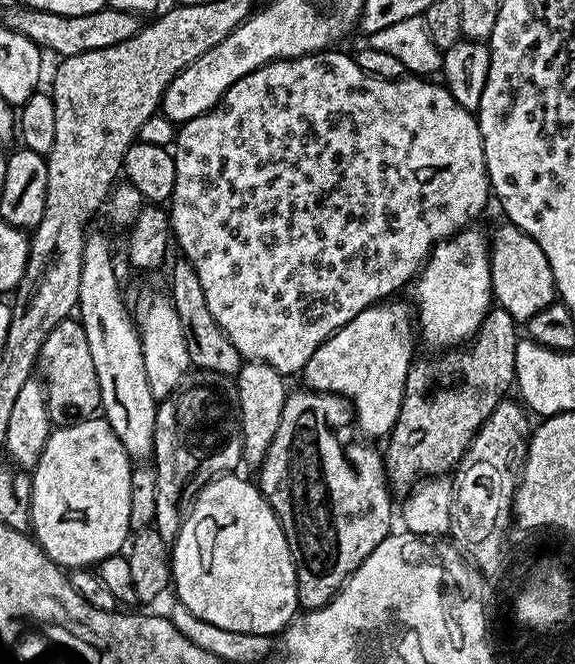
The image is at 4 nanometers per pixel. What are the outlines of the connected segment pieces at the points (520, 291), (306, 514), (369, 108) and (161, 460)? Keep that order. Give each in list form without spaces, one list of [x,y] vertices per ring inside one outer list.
[[[501,222],[496,233],[490,236],[490,278],[492,279],[492,295],[495,303],[506,310],[518,322],[527,322],[557,299],[558,293],[554,274],[550,270],[550,262],[546,254],[542,254],[542,246],[530,238],[518,226]]]
[[[289,391],[286,402],[282,406],[282,422],[278,422],[278,434],[274,434],[274,442],[270,442],[270,450],[266,454],[264,463],[259,465],[260,480],[258,487],[268,499],[268,505],[274,510],[282,530],[286,534],[286,542],[290,546],[290,554],[296,571],[296,602],[301,609],[321,608],[329,604],[339,592],[340,587],[358,570],[358,566],[393,531],[392,525],[392,499],[388,479],[384,474],[384,458],[379,451],[375,452],[363,439],[356,440],[357,433],[354,431],[354,413],[351,404],[343,396],[335,396],[332,392],[304,392]]]
[[[340,50],[313,52],[311,56],[295,56],[292,60],[272,60],[269,64],[263,64],[258,70],[238,78],[238,82],[234,82],[234,86],[230,86],[230,90],[226,90],[223,98],[209,112],[203,112],[198,118],[179,125],[174,141],[176,181],[167,214],[175,247],[177,244],[184,251],[181,252],[183,259],[188,260],[190,266],[194,266],[194,274],[198,274],[198,282],[202,282],[202,290],[206,294],[206,306],[210,306],[210,314],[214,314],[214,322],[218,322],[218,326],[222,326],[226,338],[230,338],[230,342],[234,342],[234,350],[238,350],[238,354],[245,361],[257,360],[266,366],[274,366],[274,370],[278,370],[285,378],[291,377],[291,372],[303,373],[306,362],[310,362],[310,354],[314,354],[314,350],[318,350],[318,346],[322,346],[322,342],[326,338],[330,338],[342,326],[346,326],[346,322],[350,322],[358,314],[362,314],[362,310],[366,310],[374,303],[387,301],[393,294],[399,293],[396,291],[408,279],[409,283],[423,268],[424,261],[432,254],[432,249],[441,240],[454,236],[463,228],[469,227],[475,221],[472,219],[487,206],[488,196],[490,200],[490,185],[486,170],[486,158],[484,157],[484,139],[480,133],[480,121],[454,99],[450,90],[444,87],[443,83],[431,84],[433,82],[431,79],[411,74],[405,75],[401,79],[384,80],[382,77],[363,72],[351,55],[347,56],[344,52],[336,51]]]
[[[189,371],[182,387],[171,392],[156,406],[154,422],[154,450],[150,457],[156,469],[154,482],[155,528],[162,538],[175,541],[185,515],[196,498],[197,492],[217,476],[223,476],[239,469],[242,464],[242,430],[240,429],[240,393],[229,377],[221,372]]]

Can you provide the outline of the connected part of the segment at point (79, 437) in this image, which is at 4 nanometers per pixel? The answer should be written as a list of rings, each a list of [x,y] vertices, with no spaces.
[[[102,418],[83,420],[77,424],[71,424],[65,428],[56,428],[52,437],[46,442],[46,450],[42,450],[40,460],[35,468],[31,469],[32,478],[32,526],[31,535],[34,537],[40,549],[42,549],[55,564],[59,564],[65,570],[87,569],[96,566],[101,560],[108,559],[119,553],[130,540],[130,474],[134,464],[126,454],[122,442],[118,442],[118,434],[110,430],[110,426]]]

